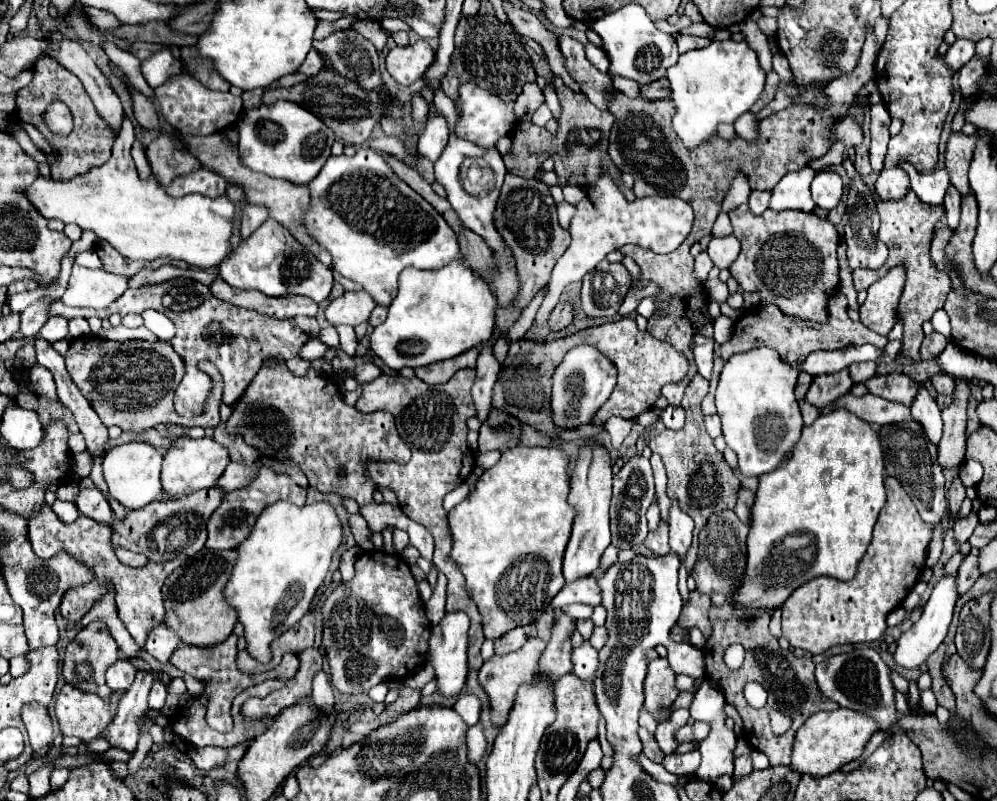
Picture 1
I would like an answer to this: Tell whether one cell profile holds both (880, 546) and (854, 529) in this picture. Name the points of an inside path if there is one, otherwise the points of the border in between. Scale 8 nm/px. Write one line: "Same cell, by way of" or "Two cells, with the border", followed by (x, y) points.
Two cells, with the border (855, 577), (859, 562), (867, 553), (867, 548), (871, 543), (877, 518), (882, 512), (883, 506), (887, 503)

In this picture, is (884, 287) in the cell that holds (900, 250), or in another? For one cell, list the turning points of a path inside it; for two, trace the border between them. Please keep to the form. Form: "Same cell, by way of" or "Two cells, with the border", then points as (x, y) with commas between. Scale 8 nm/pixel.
Two cells, with the border (867, 290), (869, 286), (872, 286), (880, 277), (886, 276), (894, 267), (903, 267), (906, 278), (899, 303), (896, 305), (898, 318)

